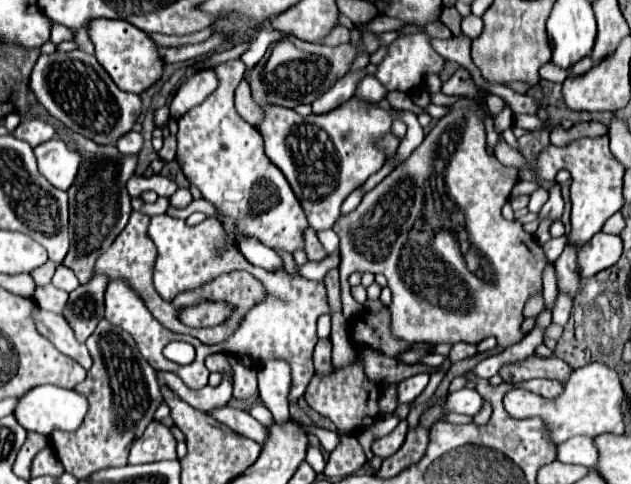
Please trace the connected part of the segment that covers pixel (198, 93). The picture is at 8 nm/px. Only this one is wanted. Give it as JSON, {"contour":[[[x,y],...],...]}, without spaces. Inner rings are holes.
{"contour":[[[203,69],[187,77],[171,99],[171,105],[169,105],[171,117],[179,119],[189,109],[201,105],[215,91],[215,87],[217,87],[217,77],[213,69]]]}

